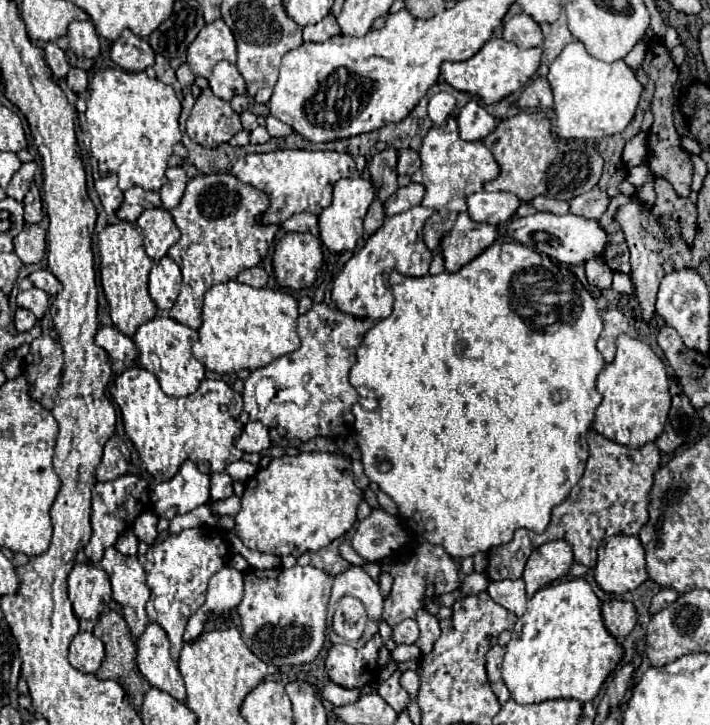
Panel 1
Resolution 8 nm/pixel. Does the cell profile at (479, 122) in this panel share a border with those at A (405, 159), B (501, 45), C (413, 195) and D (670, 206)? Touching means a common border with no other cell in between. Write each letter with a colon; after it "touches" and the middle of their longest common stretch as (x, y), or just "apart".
A: apart
B: touches (478, 100)
C: apart
D: apart

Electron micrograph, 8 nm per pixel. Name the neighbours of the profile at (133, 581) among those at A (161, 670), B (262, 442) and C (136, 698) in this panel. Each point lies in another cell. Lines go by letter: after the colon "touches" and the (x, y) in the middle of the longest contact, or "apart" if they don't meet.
A: touches (143, 631)
B: apart
C: touches (128, 625)

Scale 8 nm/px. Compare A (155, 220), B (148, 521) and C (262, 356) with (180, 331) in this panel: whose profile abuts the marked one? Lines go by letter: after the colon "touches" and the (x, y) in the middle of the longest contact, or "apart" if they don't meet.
A: apart
B: apart
C: touches (194, 354)

